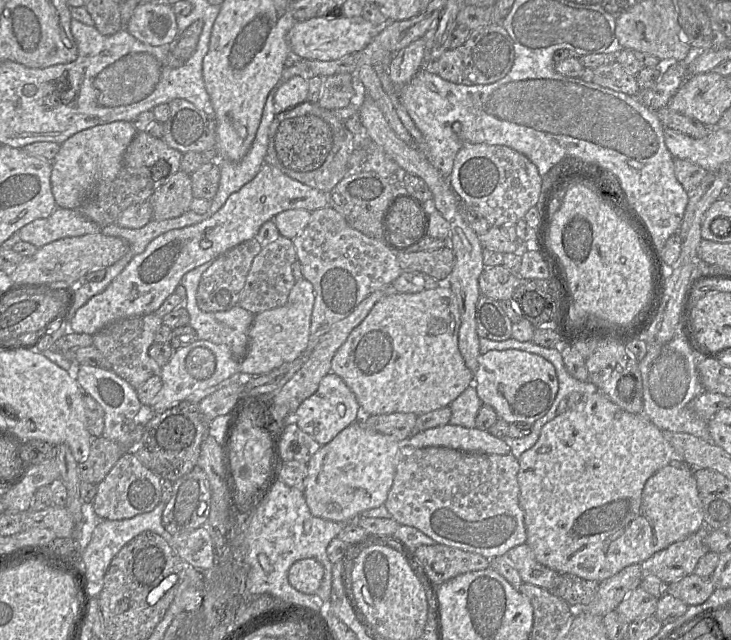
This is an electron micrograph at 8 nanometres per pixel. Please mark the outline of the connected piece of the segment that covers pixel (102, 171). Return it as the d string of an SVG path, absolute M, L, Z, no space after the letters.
M116 121L77 132L64 141L51 161L51 188L57 207L76 210L96 187L113 181L120 172L126 149L137 133L132 122Z

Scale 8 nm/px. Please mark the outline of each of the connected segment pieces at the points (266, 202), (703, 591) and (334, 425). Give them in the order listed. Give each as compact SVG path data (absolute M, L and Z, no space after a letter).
M264 163L250 182L232 193L223 206L206 220L170 230L150 242L104 291L93 296L75 312L68 322L69 331L94 335L117 320L155 313L175 292L187 272L255 238L260 227L277 214L290 209L312 212L329 206L331 193L294 180L280 169Z
M694 573L666 586L668 594L682 600L688 606L702 604L714 590L710 578L702 578Z
M333 372L320 382L318 390L304 400L292 419L298 427L321 446L331 442L342 430L362 419L362 410L353 391Z

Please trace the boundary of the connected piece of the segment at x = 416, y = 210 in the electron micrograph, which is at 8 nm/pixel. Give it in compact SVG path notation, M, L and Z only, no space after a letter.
M398 193L386 215L386 242L407 249L418 243L426 234L425 217L421 207L413 199Z

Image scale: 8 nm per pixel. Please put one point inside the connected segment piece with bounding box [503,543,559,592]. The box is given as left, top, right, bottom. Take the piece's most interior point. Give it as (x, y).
(521, 557)

